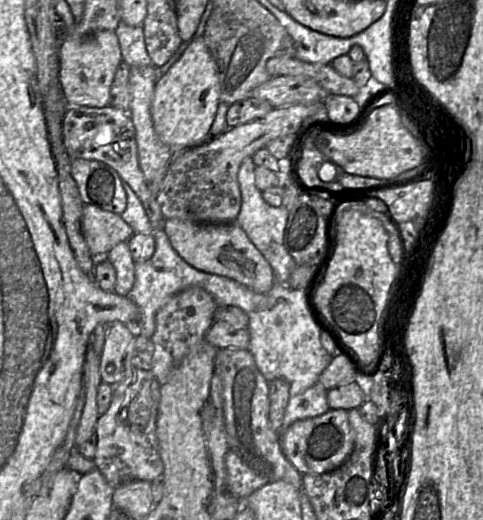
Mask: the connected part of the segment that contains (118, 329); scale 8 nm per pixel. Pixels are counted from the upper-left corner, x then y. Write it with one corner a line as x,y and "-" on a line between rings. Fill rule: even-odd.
120,321
109,323
99,365
103,382
112,386
122,379
124,355
131,348
134,339
131,325
-
109,364
113,364
113,372
110,373
106,370

